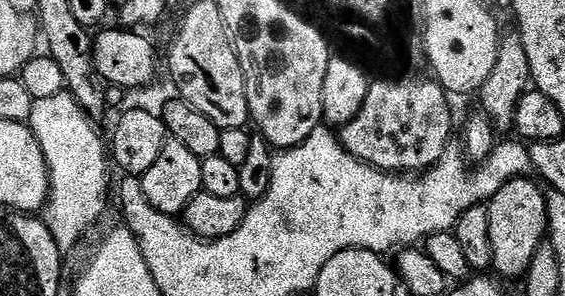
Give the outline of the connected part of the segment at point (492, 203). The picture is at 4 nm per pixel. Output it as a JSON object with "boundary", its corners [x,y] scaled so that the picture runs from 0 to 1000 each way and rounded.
{"boundary":[[[940,595],[908,601],[865,672],[860,706],[865,716],[865,804],[873,838],[869,878],[874,922],[892,946],[924,943],[950,838],[972,791],[968,659],[963,632]]]}

